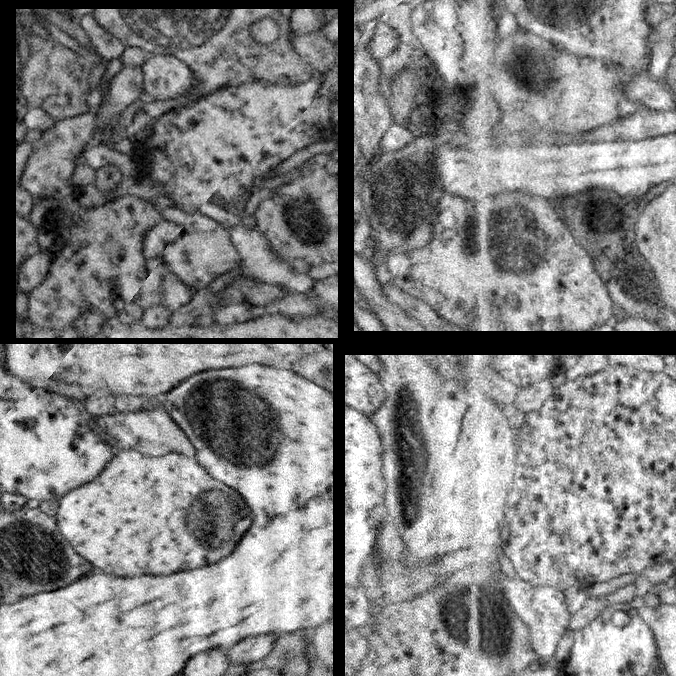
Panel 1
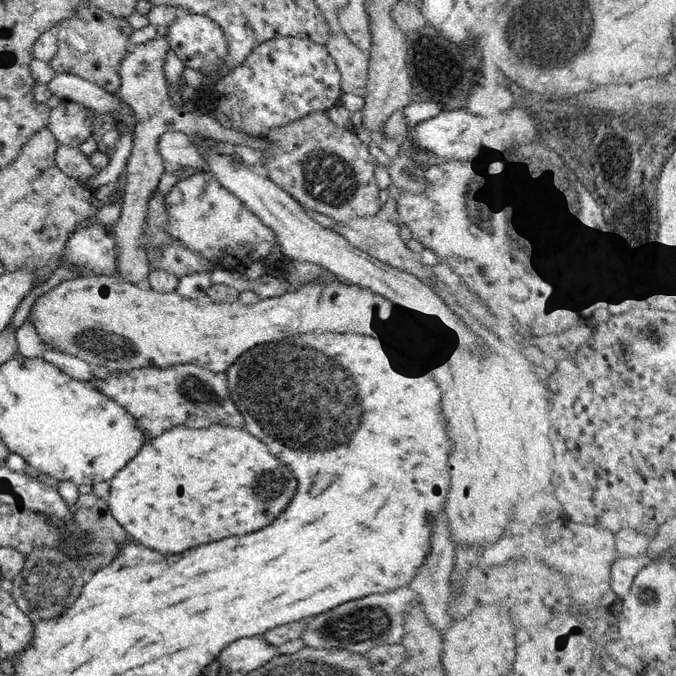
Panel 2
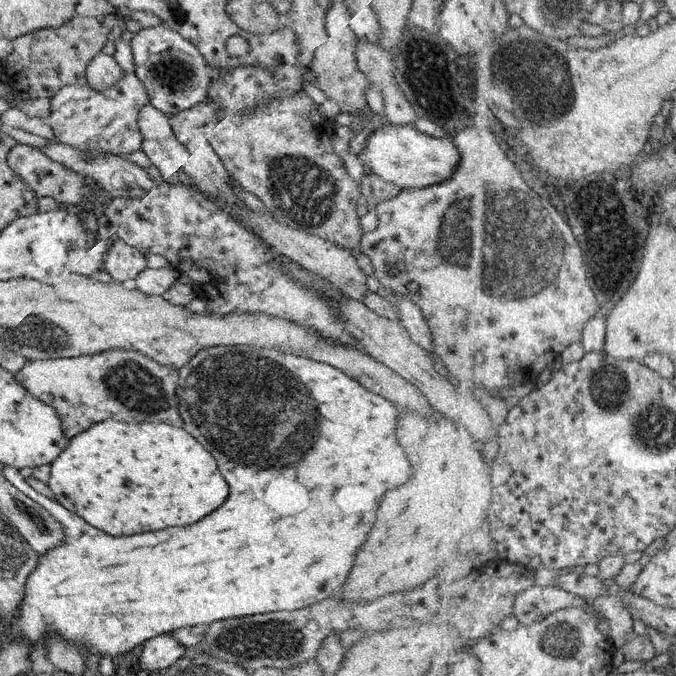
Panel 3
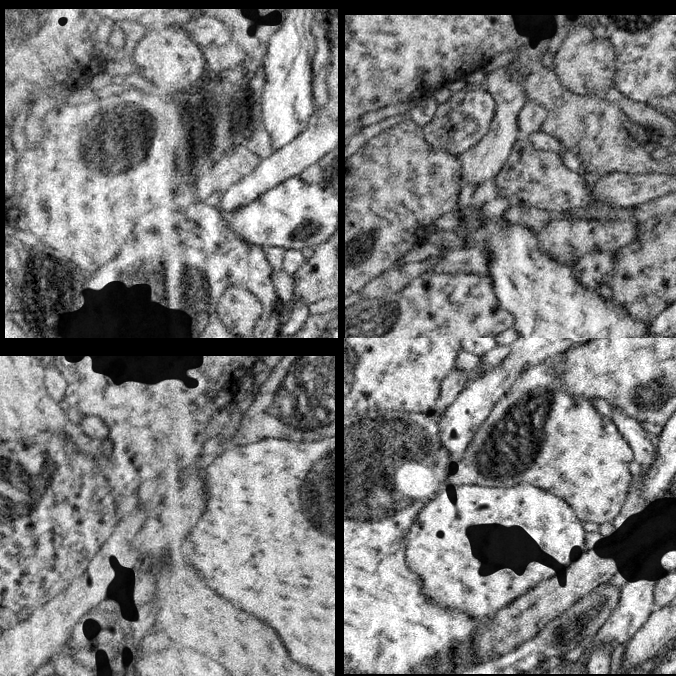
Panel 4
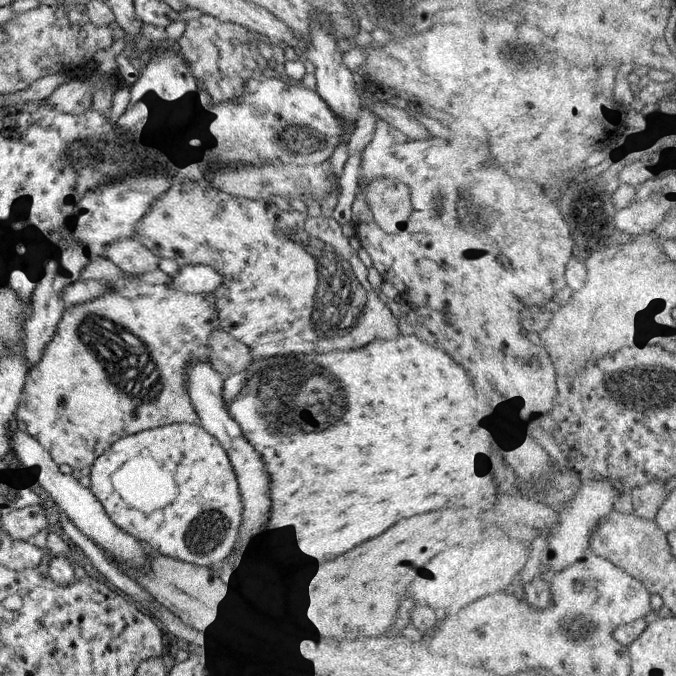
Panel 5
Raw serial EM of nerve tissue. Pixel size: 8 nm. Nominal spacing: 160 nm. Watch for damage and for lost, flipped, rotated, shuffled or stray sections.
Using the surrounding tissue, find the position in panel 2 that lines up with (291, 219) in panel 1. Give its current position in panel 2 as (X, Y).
(312, 187)

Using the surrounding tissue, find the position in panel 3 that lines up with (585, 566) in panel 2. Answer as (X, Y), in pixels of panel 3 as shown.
(503, 606)

